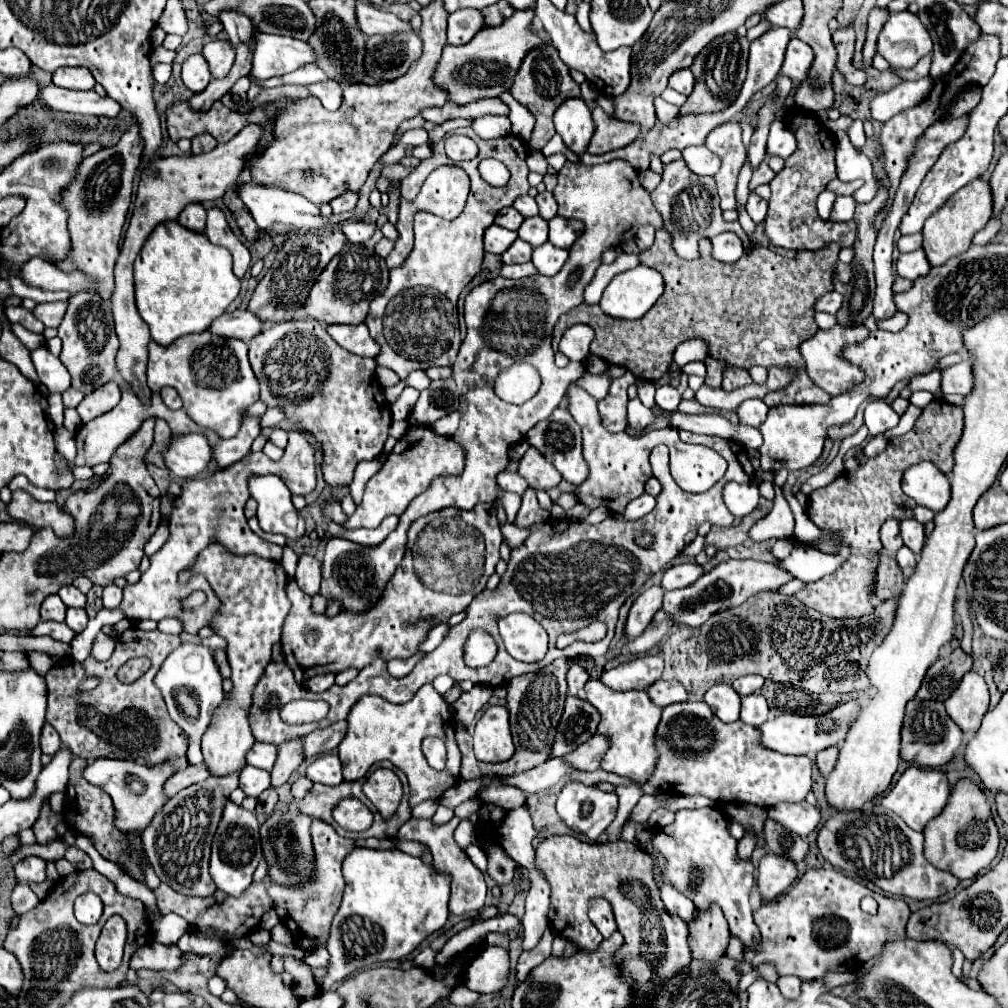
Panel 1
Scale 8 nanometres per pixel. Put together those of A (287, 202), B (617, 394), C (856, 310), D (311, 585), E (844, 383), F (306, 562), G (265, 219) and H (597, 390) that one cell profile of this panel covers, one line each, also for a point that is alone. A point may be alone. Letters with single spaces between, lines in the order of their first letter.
A G
B
C
D F
E
H

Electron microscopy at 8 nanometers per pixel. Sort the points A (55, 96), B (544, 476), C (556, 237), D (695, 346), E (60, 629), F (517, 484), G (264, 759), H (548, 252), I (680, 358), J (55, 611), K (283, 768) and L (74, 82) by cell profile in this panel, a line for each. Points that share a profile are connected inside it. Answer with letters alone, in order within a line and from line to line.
A
B
C
D I
E
F
G
H
J
K
L

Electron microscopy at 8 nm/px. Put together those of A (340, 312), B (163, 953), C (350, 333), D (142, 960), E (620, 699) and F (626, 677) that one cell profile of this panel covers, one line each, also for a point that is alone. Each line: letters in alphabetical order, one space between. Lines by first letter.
A
B D
C
E
F

